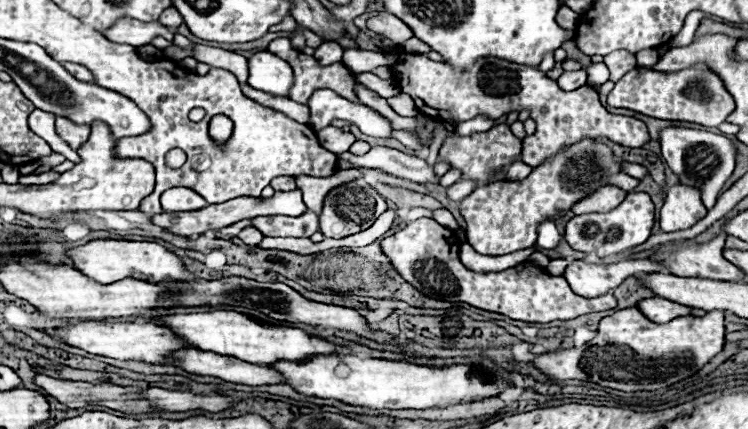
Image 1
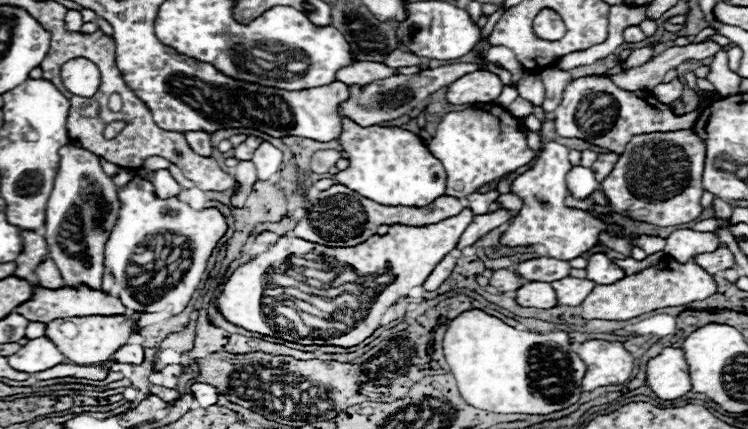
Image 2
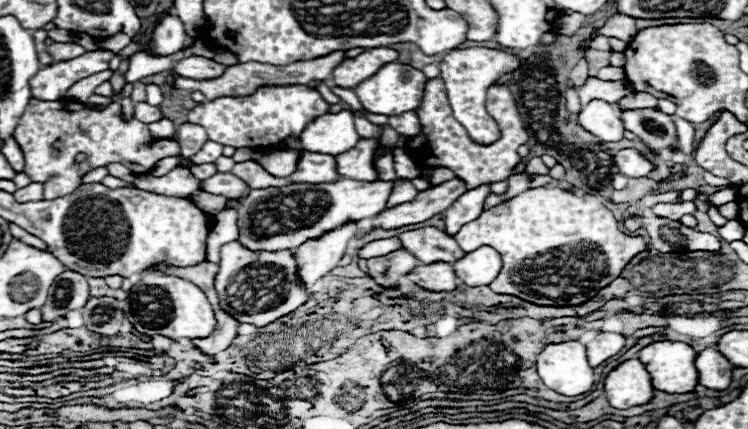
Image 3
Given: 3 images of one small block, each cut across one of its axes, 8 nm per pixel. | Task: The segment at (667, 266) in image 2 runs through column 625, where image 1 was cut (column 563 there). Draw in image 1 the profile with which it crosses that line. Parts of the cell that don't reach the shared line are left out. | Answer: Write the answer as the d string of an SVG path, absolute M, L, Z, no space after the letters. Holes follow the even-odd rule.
M418 218L404 228L396 230L392 236L380 240L382 252L390 258L394 270L424 296L446 302L468 302L476 308L498 312L522 322L552 322L552 320L572 320L590 312L602 312L616 308L616 298L612 294L582 298L574 294L564 280L564 276L550 276L546 270L522 262L504 272L472 272L464 268L458 260L460 240L454 238L454 232L444 228L432 218Z

